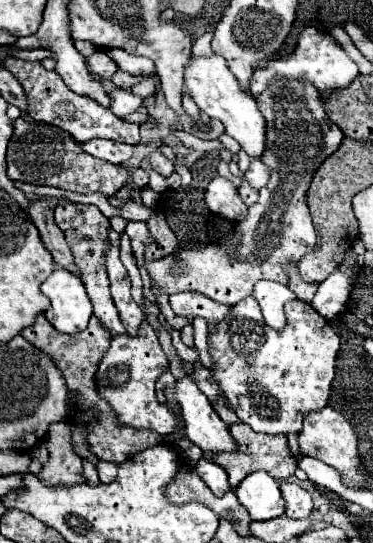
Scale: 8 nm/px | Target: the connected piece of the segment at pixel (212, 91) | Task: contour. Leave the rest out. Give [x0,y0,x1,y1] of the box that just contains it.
[183,54,267,158]

